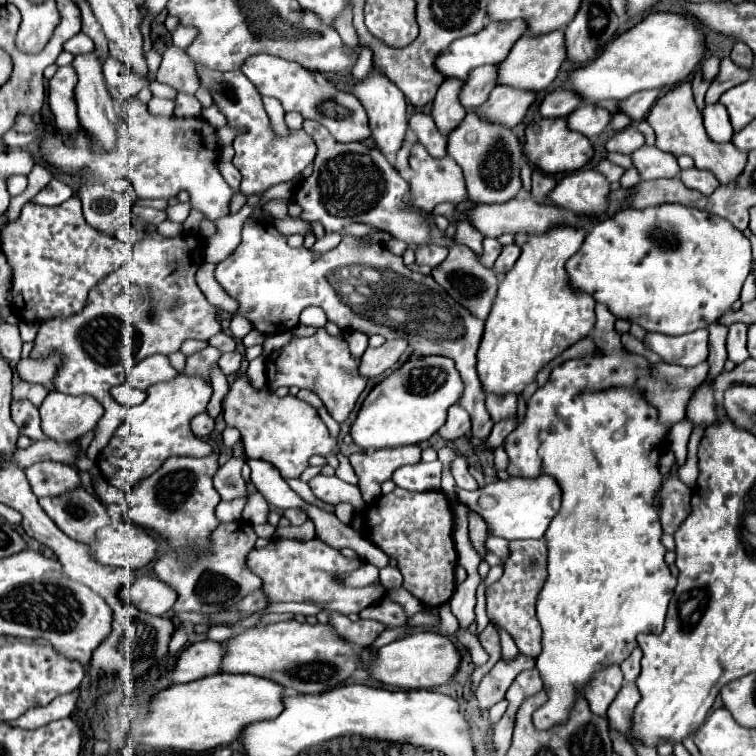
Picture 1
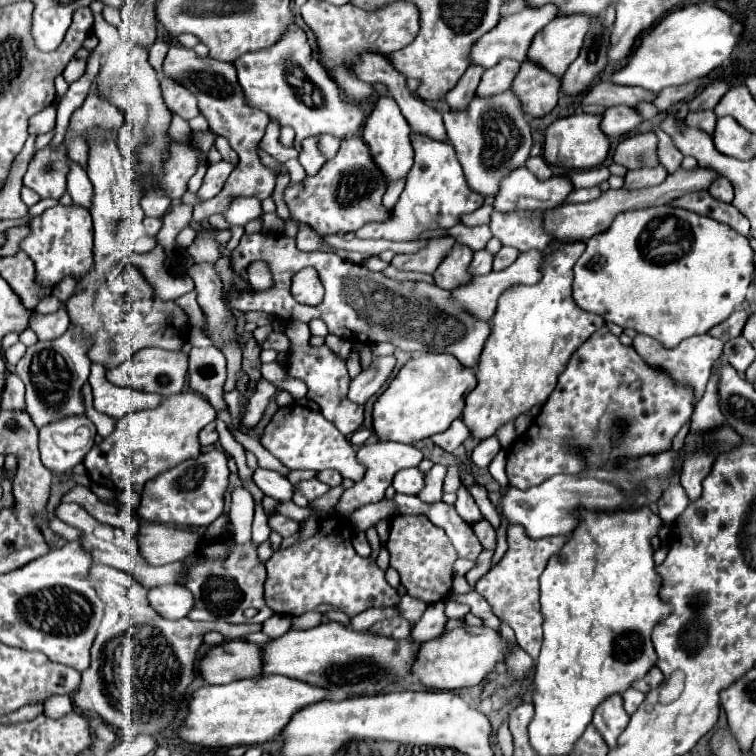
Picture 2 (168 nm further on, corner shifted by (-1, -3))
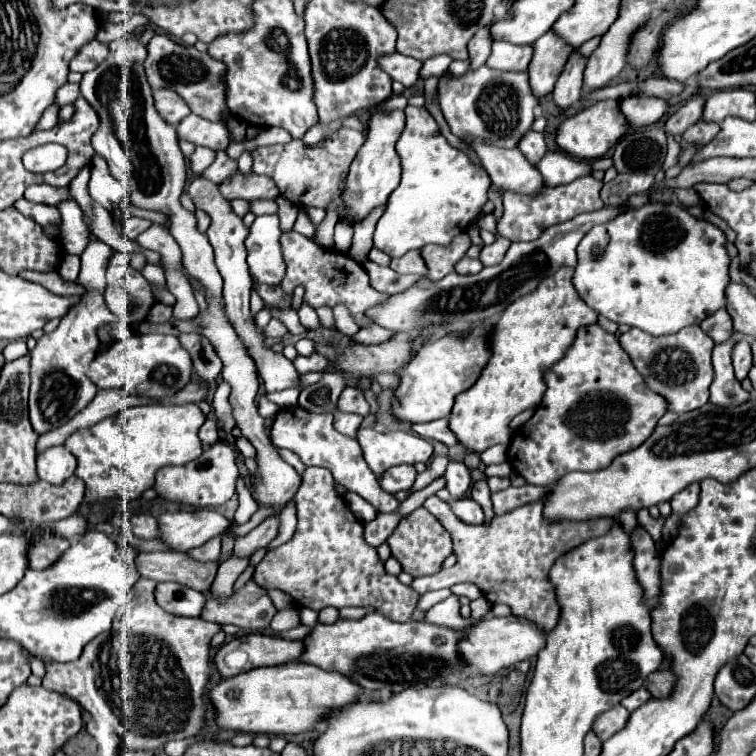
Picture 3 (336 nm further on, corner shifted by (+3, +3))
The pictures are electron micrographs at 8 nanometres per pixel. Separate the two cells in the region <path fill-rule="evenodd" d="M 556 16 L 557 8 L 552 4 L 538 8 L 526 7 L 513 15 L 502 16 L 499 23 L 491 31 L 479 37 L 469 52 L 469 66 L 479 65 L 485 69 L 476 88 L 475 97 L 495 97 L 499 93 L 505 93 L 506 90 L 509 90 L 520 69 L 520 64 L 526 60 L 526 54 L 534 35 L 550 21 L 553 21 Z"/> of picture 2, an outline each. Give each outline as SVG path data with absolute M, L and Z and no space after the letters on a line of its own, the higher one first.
M546 4L543 7L526 7L513 15L502 16L499 23L479 37L469 52L469 66L479 65L483 69L491 69L494 64L500 62L502 58L515 59L520 64L526 60L526 54L531 45L531 41L545 25L553 21L557 16L555 5Z
M502 58L491 69L485 69L476 88L475 97L489 98L505 93L511 87L519 69L520 63L515 59Z

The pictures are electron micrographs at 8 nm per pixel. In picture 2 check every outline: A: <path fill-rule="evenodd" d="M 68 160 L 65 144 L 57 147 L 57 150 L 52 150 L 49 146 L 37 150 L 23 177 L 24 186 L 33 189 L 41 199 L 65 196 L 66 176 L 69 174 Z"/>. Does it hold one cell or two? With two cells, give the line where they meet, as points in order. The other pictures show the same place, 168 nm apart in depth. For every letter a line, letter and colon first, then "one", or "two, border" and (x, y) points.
A: one

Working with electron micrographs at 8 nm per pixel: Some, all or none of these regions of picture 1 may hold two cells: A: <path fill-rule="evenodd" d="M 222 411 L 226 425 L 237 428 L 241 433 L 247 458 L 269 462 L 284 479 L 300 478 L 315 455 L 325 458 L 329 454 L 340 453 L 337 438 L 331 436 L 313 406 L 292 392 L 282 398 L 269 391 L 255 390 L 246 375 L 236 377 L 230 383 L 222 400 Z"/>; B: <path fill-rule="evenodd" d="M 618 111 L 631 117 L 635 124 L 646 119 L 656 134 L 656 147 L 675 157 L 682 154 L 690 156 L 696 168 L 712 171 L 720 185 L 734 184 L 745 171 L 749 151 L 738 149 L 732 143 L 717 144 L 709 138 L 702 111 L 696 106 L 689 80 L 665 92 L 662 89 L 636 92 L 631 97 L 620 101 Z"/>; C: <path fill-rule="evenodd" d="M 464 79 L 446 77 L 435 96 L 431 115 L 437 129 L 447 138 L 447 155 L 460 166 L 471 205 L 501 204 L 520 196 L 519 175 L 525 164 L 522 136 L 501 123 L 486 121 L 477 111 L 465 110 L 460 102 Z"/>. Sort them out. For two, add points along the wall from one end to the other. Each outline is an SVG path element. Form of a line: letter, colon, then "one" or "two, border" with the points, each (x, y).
A: one
B: two, border (663, 91), (645, 115), (646, 118)
C: two, border (468, 111), (462, 120), (445, 136)

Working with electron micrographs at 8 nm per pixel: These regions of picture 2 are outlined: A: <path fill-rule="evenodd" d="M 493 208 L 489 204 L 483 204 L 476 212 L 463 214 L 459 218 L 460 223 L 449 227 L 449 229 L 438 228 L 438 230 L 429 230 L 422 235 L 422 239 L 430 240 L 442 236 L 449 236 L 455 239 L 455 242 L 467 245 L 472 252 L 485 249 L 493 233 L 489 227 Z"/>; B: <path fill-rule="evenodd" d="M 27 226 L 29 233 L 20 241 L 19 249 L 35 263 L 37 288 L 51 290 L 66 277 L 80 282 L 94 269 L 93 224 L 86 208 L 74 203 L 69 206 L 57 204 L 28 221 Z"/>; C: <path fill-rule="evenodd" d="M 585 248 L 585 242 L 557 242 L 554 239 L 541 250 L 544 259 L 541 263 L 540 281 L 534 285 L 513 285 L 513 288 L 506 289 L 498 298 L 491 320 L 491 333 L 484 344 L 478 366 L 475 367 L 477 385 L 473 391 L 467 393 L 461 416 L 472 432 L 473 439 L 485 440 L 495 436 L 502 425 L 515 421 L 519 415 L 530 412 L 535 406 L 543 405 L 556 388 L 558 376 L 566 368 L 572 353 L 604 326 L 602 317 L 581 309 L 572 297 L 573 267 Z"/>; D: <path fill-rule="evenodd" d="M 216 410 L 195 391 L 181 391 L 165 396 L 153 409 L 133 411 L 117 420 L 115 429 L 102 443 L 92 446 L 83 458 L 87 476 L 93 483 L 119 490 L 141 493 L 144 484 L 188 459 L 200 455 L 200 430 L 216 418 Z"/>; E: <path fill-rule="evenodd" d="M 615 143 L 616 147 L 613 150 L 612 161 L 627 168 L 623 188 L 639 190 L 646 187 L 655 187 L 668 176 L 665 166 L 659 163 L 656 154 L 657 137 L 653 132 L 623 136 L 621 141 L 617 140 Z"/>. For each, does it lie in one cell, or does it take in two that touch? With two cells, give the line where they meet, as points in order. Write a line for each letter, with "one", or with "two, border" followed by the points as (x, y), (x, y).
A: two, border (460, 222), (470, 226), (483, 223), (488, 224)
B: one
C: one
D: one
E: two, border (660, 164), (654, 167), (642, 166), (627, 170)

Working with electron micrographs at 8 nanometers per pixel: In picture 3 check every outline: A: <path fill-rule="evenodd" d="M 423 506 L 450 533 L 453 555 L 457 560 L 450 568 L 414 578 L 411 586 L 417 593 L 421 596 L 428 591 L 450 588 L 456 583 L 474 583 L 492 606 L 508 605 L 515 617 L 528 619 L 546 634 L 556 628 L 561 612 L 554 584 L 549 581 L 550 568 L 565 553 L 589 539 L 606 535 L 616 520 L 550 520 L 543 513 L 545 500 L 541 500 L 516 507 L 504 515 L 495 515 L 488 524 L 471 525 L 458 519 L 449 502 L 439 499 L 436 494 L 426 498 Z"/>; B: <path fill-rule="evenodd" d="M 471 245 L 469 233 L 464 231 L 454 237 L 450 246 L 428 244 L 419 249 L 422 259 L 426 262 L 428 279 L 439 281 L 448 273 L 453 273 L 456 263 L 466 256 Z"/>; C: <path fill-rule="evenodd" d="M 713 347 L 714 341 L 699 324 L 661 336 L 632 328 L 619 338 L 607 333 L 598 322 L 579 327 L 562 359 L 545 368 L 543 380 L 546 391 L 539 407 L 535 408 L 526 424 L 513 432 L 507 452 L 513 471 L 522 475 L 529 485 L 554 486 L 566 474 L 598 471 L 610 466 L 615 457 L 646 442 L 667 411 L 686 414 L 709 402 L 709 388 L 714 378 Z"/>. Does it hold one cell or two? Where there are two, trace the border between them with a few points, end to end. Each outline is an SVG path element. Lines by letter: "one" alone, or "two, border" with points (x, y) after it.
A: one
B: one
C: two, border (619, 338), (619, 345), (628, 355), (634, 369), (643, 382), (665, 400), (667, 410)

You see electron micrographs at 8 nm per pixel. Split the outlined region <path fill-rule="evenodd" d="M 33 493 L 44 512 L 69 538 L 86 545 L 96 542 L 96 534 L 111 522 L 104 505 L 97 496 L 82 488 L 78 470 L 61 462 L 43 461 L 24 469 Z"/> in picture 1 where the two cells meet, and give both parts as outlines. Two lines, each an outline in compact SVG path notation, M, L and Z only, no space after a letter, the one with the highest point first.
M43 461L29 466L24 472L38 498L62 497L82 488L78 470L65 463Z
M84 488L62 497L38 498L38 502L69 538L86 545L94 544L96 534L111 522L106 505Z

